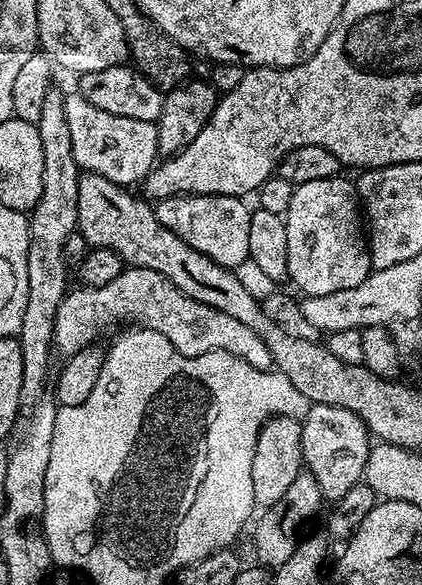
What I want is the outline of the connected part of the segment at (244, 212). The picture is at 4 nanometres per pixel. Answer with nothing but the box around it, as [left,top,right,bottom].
[154,193,252,271]

